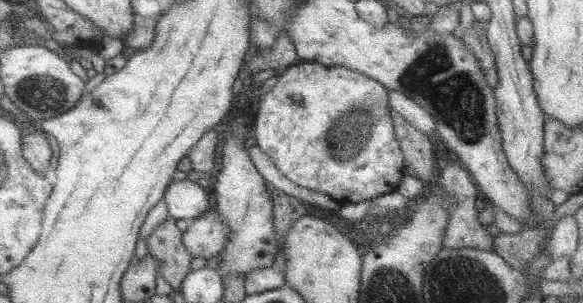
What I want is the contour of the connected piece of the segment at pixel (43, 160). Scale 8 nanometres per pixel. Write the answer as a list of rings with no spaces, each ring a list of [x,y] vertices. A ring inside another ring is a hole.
[[[39,130],[32,133],[26,132],[23,136],[23,153],[27,161],[35,168],[37,173],[44,176],[50,168],[52,156],[52,142],[46,131]]]

